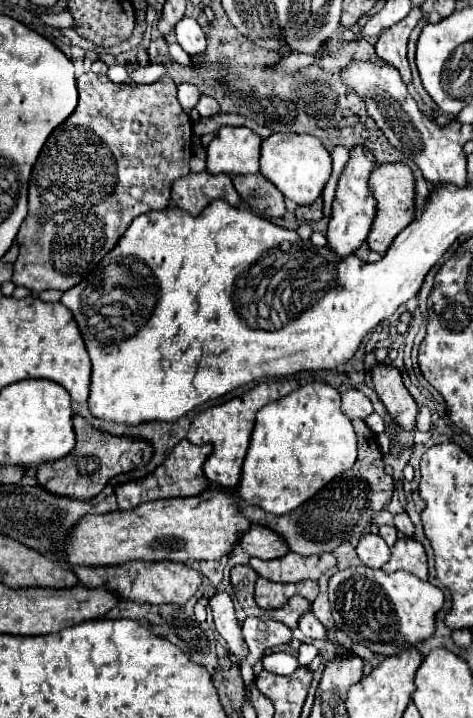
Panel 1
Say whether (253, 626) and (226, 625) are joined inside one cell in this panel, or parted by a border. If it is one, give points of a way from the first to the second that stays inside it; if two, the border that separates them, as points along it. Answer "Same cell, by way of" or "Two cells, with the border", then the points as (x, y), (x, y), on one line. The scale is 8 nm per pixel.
Two cells, with the border (239, 668), (241, 667), (242, 661), (247, 657), (248, 654), (246, 642), (243, 642), (241, 624)

